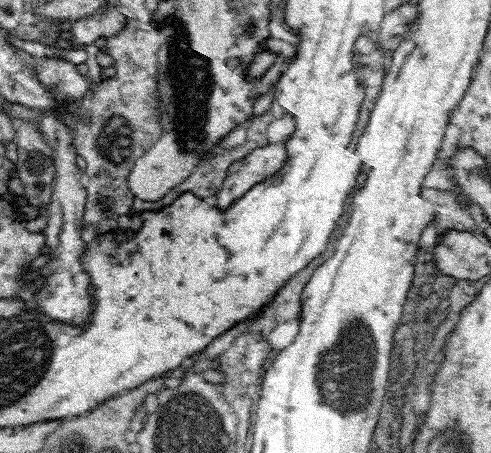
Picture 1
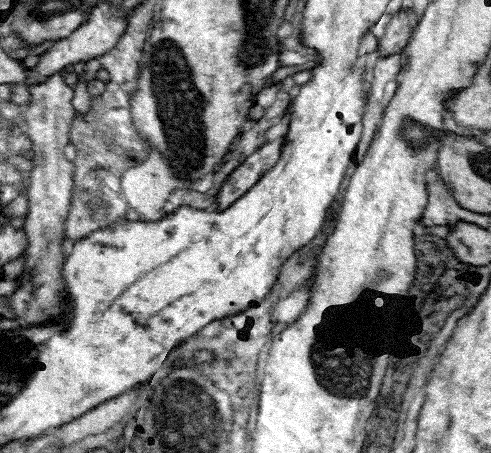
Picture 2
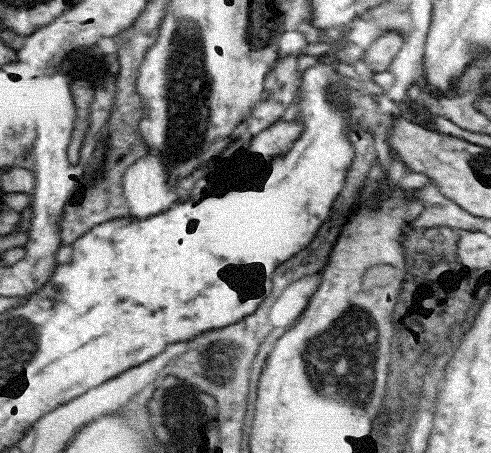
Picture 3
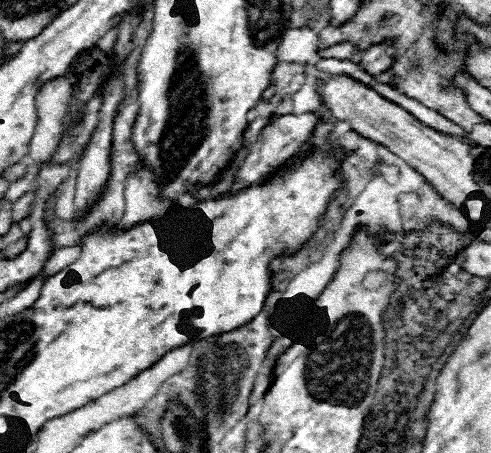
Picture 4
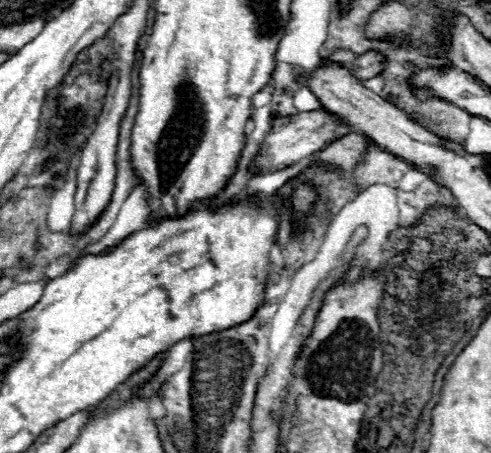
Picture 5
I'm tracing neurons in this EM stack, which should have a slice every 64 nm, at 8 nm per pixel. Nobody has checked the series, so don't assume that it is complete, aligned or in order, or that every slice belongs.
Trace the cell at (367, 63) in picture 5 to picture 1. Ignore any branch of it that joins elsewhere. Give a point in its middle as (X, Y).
(393, 29)

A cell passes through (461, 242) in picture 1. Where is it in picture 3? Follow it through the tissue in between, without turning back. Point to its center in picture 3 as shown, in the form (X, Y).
(476, 250)

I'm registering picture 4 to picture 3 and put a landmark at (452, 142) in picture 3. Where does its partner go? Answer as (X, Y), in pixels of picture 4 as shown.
(455, 142)

